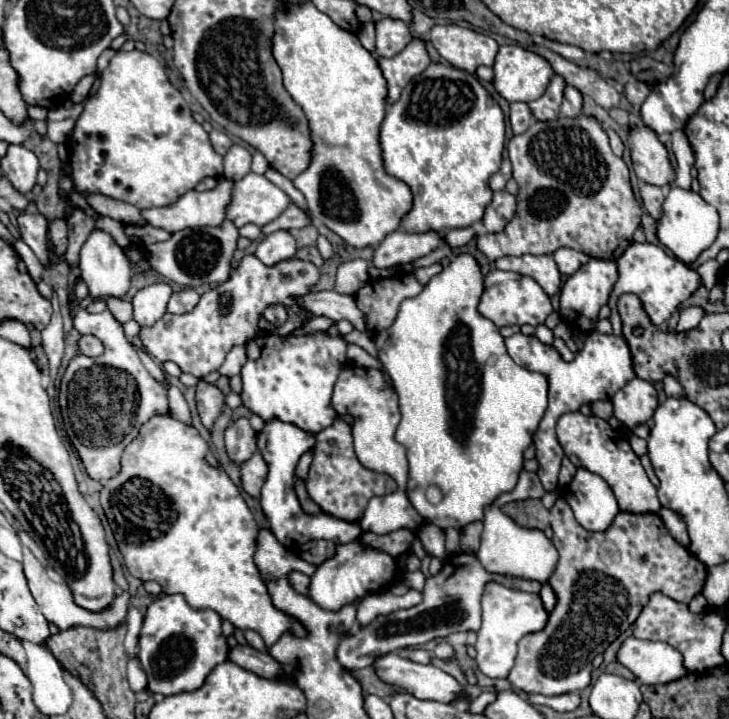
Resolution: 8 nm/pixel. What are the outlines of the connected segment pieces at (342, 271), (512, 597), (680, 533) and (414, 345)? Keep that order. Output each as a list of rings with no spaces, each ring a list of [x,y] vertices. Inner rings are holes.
[[[353,259],[353,261],[345,261],[339,265],[337,269],[337,283],[335,283],[335,291],[349,295],[355,293],[355,289],[359,289],[359,285],[365,285],[369,281],[367,273],[367,265],[363,259]]]
[[[487,583],[483,591],[483,625],[477,631],[477,665],[479,671],[493,679],[507,679],[515,655],[517,655],[517,641],[529,633],[537,633],[545,627],[549,613],[543,609],[543,603],[539,595],[531,593],[519,593],[513,589],[507,589],[499,583]]]
[[[663,507],[663,509],[659,511],[659,517],[661,517],[663,523],[667,525],[667,529],[669,529],[669,533],[675,537],[675,541],[679,541],[681,545],[689,547],[687,525],[685,525],[685,521],[681,519],[681,515],[675,513],[675,511],[671,511],[671,509],[667,509],[667,507]]]
[[[467,253],[457,255],[451,261],[449,267],[445,267],[439,275],[431,277],[431,281],[423,287],[423,291],[417,297],[411,297],[411,299],[403,301],[403,305],[399,307],[399,315],[397,315],[395,323],[389,329],[379,331],[375,335],[375,347],[377,347],[377,353],[379,353],[379,361],[383,363],[383,369],[389,375],[391,385],[393,385],[397,397],[399,397],[401,423],[399,423],[395,439],[401,445],[405,445],[405,449],[407,449],[407,461],[409,461],[409,485],[407,485],[407,493],[409,493],[409,499],[411,499],[415,511],[425,521],[429,521],[429,523],[433,523],[433,525],[437,525],[441,529],[453,527],[453,529],[461,531],[465,525],[469,525],[473,521],[483,521],[485,507],[491,505],[499,495],[509,493],[511,489],[515,489],[519,471],[523,469],[523,451],[531,445],[533,433],[535,433],[539,421],[543,419],[543,413],[547,411],[547,379],[545,379],[545,375],[543,373],[533,373],[533,371],[517,365],[509,357],[499,329],[491,321],[487,321],[481,313],[477,313],[477,305],[479,305],[481,293],[483,293],[483,275],[481,275],[479,263],[471,255],[467,255]],[[429,485],[435,485],[435,487],[441,489],[441,493],[443,493],[441,503],[431,505],[427,501],[425,491],[427,491]]]

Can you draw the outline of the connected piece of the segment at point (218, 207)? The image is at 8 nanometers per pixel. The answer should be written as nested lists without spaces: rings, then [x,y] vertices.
[[[221,179],[219,185],[211,191],[187,191],[177,203],[167,205],[167,207],[157,207],[157,209],[143,209],[141,215],[151,227],[161,227],[169,233],[177,233],[183,229],[193,229],[193,227],[215,227],[225,221],[225,207],[231,199],[231,181]]]

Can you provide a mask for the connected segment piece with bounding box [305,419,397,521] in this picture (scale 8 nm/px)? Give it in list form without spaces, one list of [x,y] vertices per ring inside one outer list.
[[[335,419],[333,425],[315,433],[317,447],[313,451],[313,463],[307,475],[307,493],[309,497],[329,515],[335,515],[345,521],[359,521],[367,501],[373,495],[387,495],[397,489],[395,481],[383,473],[375,473],[363,467],[353,451],[351,425],[343,419]]]

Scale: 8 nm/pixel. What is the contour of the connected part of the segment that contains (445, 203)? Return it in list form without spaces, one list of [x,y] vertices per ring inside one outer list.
[[[431,63],[419,77],[411,79],[399,101],[389,107],[381,123],[379,143],[385,171],[407,183],[413,193],[413,207],[401,219],[401,227],[407,233],[441,233],[445,229],[471,227],[481,221],[485,207],[491,203],[493,191],[489,189],[489,177],[501,167],[505,117],[493,97],[481,87],[477,77],[443,63]]]

